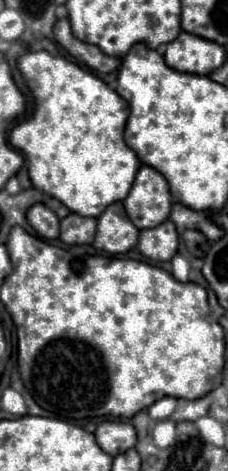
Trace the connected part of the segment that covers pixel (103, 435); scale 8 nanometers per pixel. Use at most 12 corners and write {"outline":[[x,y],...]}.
{"outline":[[103,421],[95,439],[109,455],[119,455],[137,443],[127,421]]}

